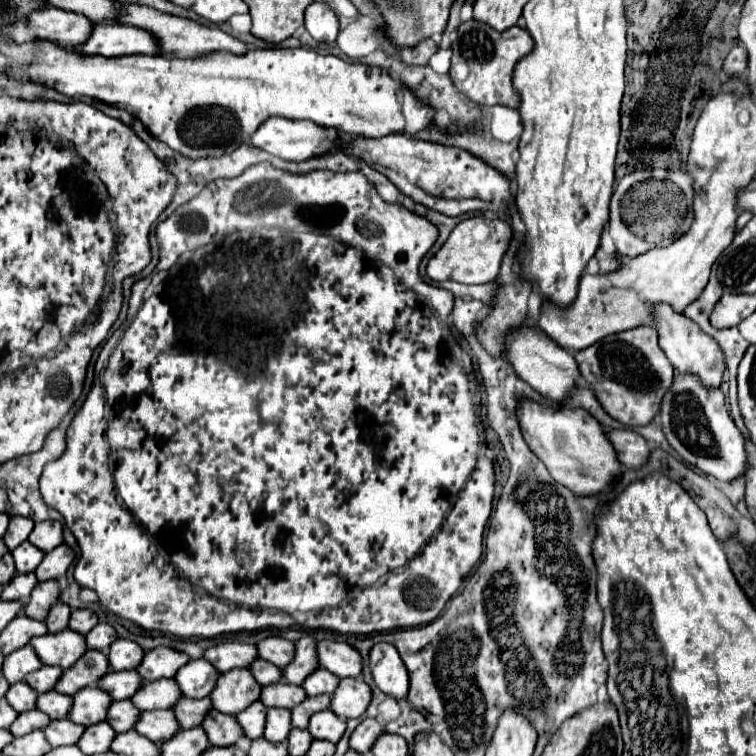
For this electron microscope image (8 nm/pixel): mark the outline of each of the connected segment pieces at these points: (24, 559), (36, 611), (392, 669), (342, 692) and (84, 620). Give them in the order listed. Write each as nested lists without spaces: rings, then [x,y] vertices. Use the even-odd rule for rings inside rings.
[[[26,541],[26,543],[22,543],[20,547],[16,547],[16,549],[12,551],[12,557],[14,557],[14,561],[16,561],[18,573],[30,573],[30,571],[34,571],[34,569],[42,563],[44,551],[40,551],[40,549],[34,547],[30,541]]]
[[[44,581],[44,583],[38,583],[32,591],[32,597],[28,601],[28,605],[24,607],[24,613],[30,617],[30,619],[36,619],[36,621],[46,621],[46,615],[50,611],[50,607],[60,599],[60,587],[58,587],[58,581]]]
[[[376,643],[370,651],[370,669],[376,685],[394,699],[404,699],[410,689],[410,677],[406,665],[394,645]]]
[[[362,677],[342,679],[332,695],[332,711],[340,719],[356,719],[366,713],[372,701],[372,689]]]
[[[86,607],[86,609],[76,609],[76,611],[72,611],[72,615],[70,615],[70,625],[68,625],[68,627],[70,627],[72,631],[78,631],[78,633],[86,635],[96,623],[98,623],[96,613]]]

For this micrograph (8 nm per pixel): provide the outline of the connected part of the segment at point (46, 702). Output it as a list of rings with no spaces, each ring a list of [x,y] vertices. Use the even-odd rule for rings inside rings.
[[[50,691],[50,693],[42,693],[38,697],[38,709],[44,711],[50,719],[66,719],[72,707],[72,697],[70,695],[62,695],[58,691]]]

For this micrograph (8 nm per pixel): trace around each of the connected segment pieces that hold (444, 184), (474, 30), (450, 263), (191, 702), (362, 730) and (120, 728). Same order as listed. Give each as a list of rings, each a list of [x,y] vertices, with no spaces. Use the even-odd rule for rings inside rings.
[[[386,135],[380,139],[354,139],[346,143],[344,153],[364,159],[416,203],[450,217],[468,211],[510,213],[514,207],[512,181],[466,149],[446,147],[410,135]]]
[[[466,21],[458,27],[456,41],[452,43],[452,67],[450,77],[460,93],[464,93],[474,103],[482,105],[506,105],[518,107],[520,99],[512,85],[512,73],[518,59],[526,57],[534,47],[534,39],[526,29],[510,27],[504,33],[494,31],[486,23]]]
[[[484,215],[470,217],[454,227],[442,249],[430,259],[426,271],[432,281],[458,281],[458,283],[488,283],[498,277],[500,261],[510,245],[512,227],[504,219],[490,219]]]
[[[182,697],[176,707],[172,709],[180,721],[182,729],[190,729],[190,727],[200,727],[202,725],[202,715],[206,715],[206,711],[210,711],[210,699],[186,699]]]
[[[364,719],[356,731],[350,737],[350,749],[358,751],[358,753],[366,753],[372,749],[374,741],[384,733],[382,725],[378,723],[378,719]]]
[[[130,699],[116,701],[108,709],[108,723],[118,733],[132,731],[138,723],[138,715],[140,715],[140,711],[138,711],[138,707],[134,707],[134,703],[130,703]]]

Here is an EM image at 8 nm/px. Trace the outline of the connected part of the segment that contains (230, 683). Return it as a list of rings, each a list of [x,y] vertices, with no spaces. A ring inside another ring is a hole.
[[[234,669],[218,679],[210,699],[214,709],[226,715],[238,715],[238,711],[244,711],[250,703],[258,701],[260,691],[262,685],[254,679],[254,675],[250,675],[248,669]]]

